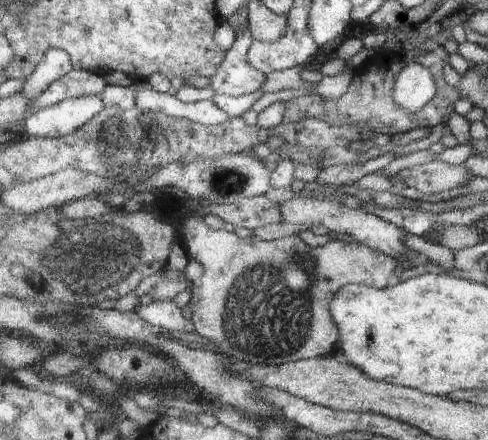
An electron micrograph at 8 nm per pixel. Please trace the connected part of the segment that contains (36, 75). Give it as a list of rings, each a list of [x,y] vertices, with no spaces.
[[[51,49],[47,51],[43,62],[36,66],[31,76],[26,80],[21,93],[32,99],[37,99],[40,94],[59,78],[69,74],[74,68],[72,56],[63,49]]]

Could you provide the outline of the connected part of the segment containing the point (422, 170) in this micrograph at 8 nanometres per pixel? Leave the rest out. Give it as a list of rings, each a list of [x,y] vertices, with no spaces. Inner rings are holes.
[[[433,161],[423,165],[413,165],[399,171],[391,177],[384,176],[388,180],[402,181],[407,187],[415,188],[423,194],[435,194],[435,192],[443,192],[443,190],[453,190],[472,177],[472,174],[467,170],[464,164],[450,165],[443,161]]]

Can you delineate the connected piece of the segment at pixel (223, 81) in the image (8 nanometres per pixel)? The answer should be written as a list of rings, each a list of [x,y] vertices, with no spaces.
[[[237,33],[235,44],[226,52],[218,73],[210,78],[209,87],[217,95],[242,97],[261,91],[268,76],[249,61],[245,34]]]

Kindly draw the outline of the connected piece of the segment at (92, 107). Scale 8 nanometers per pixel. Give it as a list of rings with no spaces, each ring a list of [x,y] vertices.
[[[100,95],[65,99],[31,114],[23,125],[23,136],[64,137],[73,134],[106,107]]]

